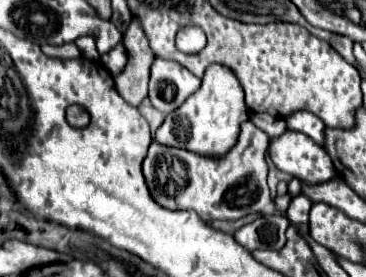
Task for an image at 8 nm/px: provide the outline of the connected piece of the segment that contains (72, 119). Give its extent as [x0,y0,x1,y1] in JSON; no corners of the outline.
[65,105,89,129]

